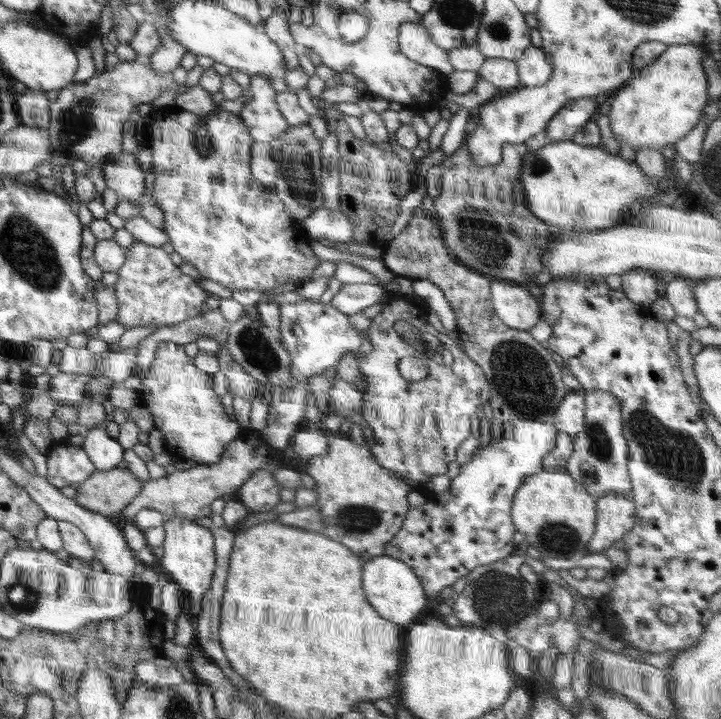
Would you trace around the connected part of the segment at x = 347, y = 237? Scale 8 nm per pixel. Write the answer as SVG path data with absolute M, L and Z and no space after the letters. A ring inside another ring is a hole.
M316 209L300 221L300 224L311 239L324 240L331 244L353 240L353 224L338 209Z

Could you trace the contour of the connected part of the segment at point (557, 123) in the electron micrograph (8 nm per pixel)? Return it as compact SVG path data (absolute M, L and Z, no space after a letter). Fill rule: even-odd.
M582 97L570 100L563 106L547 124L546 132L551 140L568 140L575 136L585 124L598 116L596 112L596 99L594 97Z

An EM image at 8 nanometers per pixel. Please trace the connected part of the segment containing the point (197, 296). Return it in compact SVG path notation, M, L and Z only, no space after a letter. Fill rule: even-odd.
M135 239L126 248L125 263L116 273L119 277L113 285L119 302L117 322L126 330L152 325L155 331L156 328L181 323L206 310L204 301L210 293L197 285L192 277L182 273L178 260L161 246L148 246Z

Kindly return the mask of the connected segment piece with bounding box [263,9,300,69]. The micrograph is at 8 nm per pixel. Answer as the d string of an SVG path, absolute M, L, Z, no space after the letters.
M277 9L276 14L273 14L264 22L263 28L266 35L278 46L287 68L298 68L300 62L298 61L297 46L293 35L290 33L290 22L288 22L286 14Z

